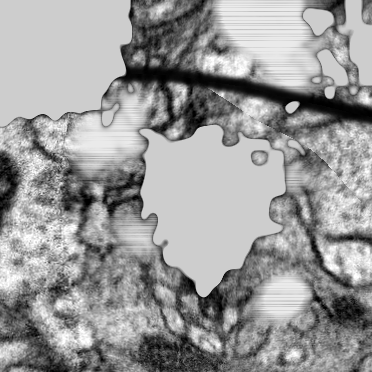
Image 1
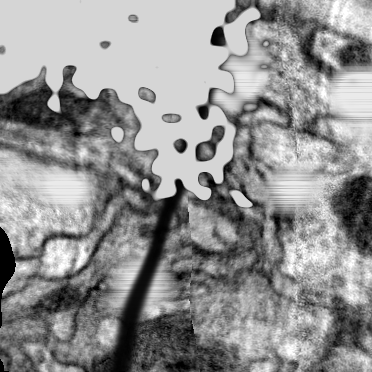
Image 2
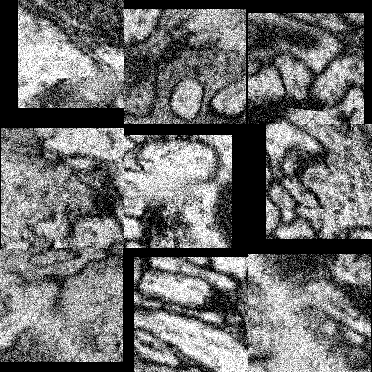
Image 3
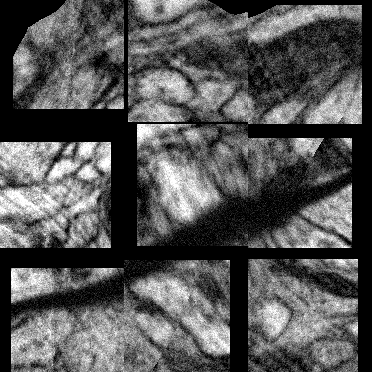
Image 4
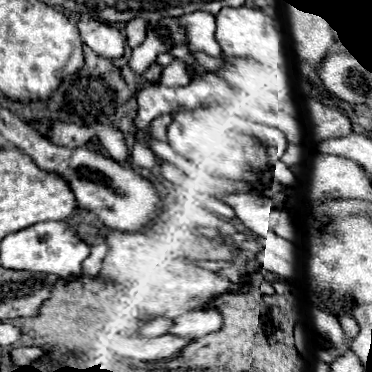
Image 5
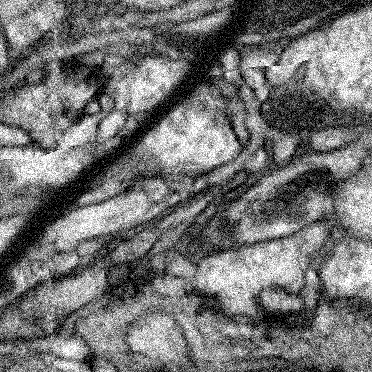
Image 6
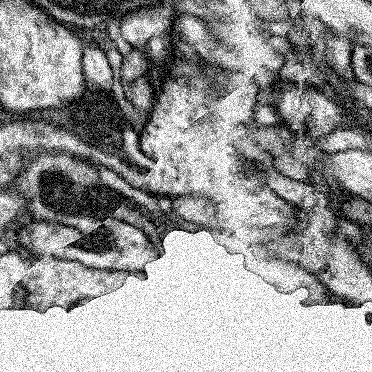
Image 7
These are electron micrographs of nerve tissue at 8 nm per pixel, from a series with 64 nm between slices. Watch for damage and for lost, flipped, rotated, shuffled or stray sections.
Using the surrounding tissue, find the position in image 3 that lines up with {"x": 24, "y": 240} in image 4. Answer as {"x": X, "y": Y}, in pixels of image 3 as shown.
{"x": 191, "y": 212}

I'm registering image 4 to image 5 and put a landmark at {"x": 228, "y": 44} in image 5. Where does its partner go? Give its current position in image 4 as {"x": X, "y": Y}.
{"x": 174, "y": 98}

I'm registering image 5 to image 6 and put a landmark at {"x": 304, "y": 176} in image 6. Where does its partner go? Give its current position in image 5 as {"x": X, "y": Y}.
{"x": 94, "y": 171}

